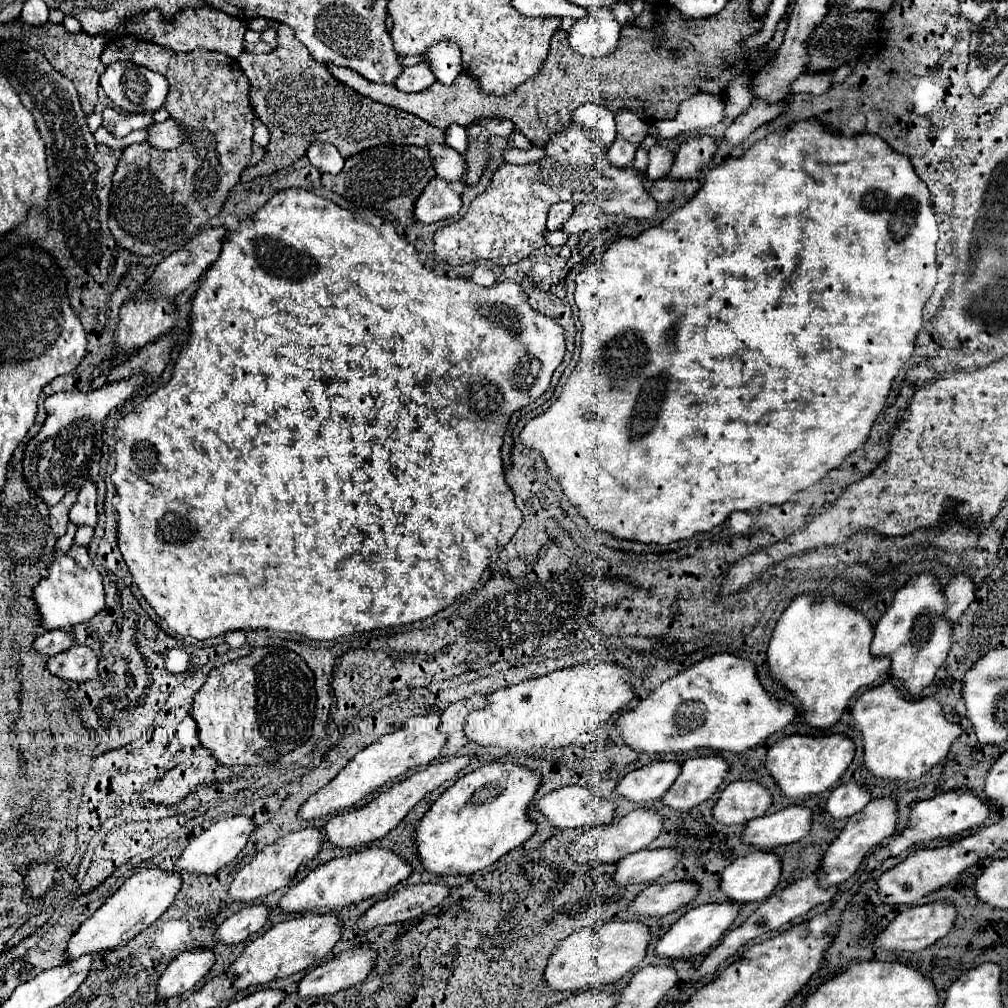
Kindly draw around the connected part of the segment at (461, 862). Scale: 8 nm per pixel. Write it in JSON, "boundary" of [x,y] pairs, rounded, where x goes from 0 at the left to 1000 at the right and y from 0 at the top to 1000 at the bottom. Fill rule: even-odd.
{"boundary":[[[487,756],[455,772],[426,802],[414,819],[414,843],[430,867],[465,869],[525,833],[533,817],[525,812],[525,796],[537,782],[537,768],[511,756]]]}

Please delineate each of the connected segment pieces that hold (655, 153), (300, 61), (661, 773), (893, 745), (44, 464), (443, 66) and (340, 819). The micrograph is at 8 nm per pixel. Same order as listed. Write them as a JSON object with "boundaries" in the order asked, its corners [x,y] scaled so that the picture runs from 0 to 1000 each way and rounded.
{"boundaries":[[[[648,145],[644,149],[644,165],[642,165],[642,177],[648,181],[648,179],[654,179],[658,175],[662,175],[662,171],[666,169],[666,163],[668,163],[668,151],[660,145]]],[[[273,22],[271,28],[275,30],[275,48],[269,54],[255,56],[243,52],[237,58],[237,65],[249,83],[249,105],[269,133],[263,155],[253,165],[241,169],[239,181],[289,165],[305,153],[311,141],[330,143],[340,157],[376,143],[412,143],[420,147],[432,141],[441,143],[439,129],[406,111],[370,101],[330,77],[322,63],[309,58],[287,26]]],[[[648,754],[638,762],[624,766],[614,778],[612,788],[626,794],[630,800],[640,800],[654,794],[676,768],[674,754]]],[[[884,677],[858,685],[846,698],[846,712],[856,728],[858,760],[878,774],[908,774],[938,754],[941,740],[955,726],[953,718],[938,712],[934,698],[926,692],[900,692]]],[[[138,371],[88,389],[57,389],[45,397],[47,417],[41,429],[27,440],[23,464],[29,482],[49,502],[57,500],[66,486],[78,484],[84,474],[88,474],[90,458],[100,452],[100,419],[108,413],[108,407],[114,407],[116,401],[122,401],[130,391],[140,387],[142,381],[144,373]]],[[[438,40],[428,50],[418,54],[420,62],[430,69],[432,77],[439,83],[447,83],[457,71],[457,48],[449,40]]],[[[467,748],[463,750],[447,750],[447,752],[441,752],[441,754],[436,754],[436,756],[430,756],[426,760],[422,760],[420,764],[404,770],[402,774],[386,780],[382,786],[378,786],[370,796],[366,796],[364,800],[360,802],[354,802],[354,804],[342,804],[340,808],[334,808],[330,810],[322,823],[326,827],[326,835],[330,839],[336,839],[336,841],[348,841],[348,839],[364,839],[372,833],[378,833],[380,829],[384,829],[408,804],[410,800],[426,786],[430,786],[434,780],[438,780],[439,776],[443,774],[449,774],[453,770],[455,764],[459,764],[461,760],[465,760],[465,756],[469,754]]]]}

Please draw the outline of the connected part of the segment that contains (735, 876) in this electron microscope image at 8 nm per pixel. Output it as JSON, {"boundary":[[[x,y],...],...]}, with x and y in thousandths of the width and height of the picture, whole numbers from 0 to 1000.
{"boundary":[[[745,845],[725,855],[715,867],[715,885],[729,895],[755,895],[775,873],[775,851],[767,845]]]}

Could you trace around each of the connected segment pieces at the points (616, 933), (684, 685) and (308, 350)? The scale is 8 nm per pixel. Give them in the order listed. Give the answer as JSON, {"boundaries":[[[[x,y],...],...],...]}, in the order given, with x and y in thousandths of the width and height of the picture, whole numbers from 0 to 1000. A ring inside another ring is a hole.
{"boundaries":[[[[608,913],[592,921],[578,921],[568,925],[557,935],[541,960],[541,972],[551,982],[576,982],[576,980],[598,980],[614,970],[618,970],[624,962],[634,958],[634,954],[642,946],[642,938],[646,935],[644,919],[634,913]]],[[[709,649],[658,677],[632,702],[620,706],[612,720],[622,740],[644,750],[676,748],[691,742],[739,746],[767,726],[777,724],[787,710],[789,700],[785,696],[767,692],[755,681],[747,657],[727,649]]],[[[287,187],[275,190],[253,214],[245,216],[243,220],[237,222],[233,230],[229,230],[223,240],[221,240],[221,250],[217,252],[215,260],[203,270],[203,276],[199,280],[199,286],[193,290],[191,296],[191,312],[189,312],[189,323],[188,323],[188,337],[184,345],[178,349],[178,357],[174,361],[172,375],[156,385],[148,395],[144,395],[140,401],[132,405],[124,415],[116,419],[114,427],[114,448],[116,448],[116,464],[110,470],[110,478],[114,480],[118,498],[114,502],[116,506],[116,538],[118,546],[128,562],[128,567],[132,571],[132,577],[136,579],[138,587],[142,593],[150,599],[154,609],[176,629],[180,631],[189,631],[195,635],[219,631],[225,625],[253,625],[253,623],[267,623],[267,625],[281,625],[281,627],[295,627],[301,629],[309,635],[332,635],[338,631],[346,631],[350,627],[360,627],[360,625],[372,625],[372,623],[386,623],[386,621],[400,621],[400,619],[410,619],[414,615],[426,613],[432,607],[443,603],[445,599],[451,597],[451,593],[463,585],[467,585],[479,565],[493,556],[495,548],[501,544],[501,540],[507,536],[507,532],[513,528],[517,522],[517,508],[509,498],[509,490],[499,474],[499,456],[497,456],[497,440],[499,440],[499,431],[503,427],[503,421],[507,417],[507,411],[515,405],[521,405],[527,401],[527,397],[533,397],[545,383],[549,369],[559,357],[561,351],[561,329],[559,323],[541,313],[539,310],[531,308],[525,304],[519,286],[509,280],[493,280],[485,286],[475,284],[467,278],[459,276],[443,276],[443,274],[434,274],[428,268],[422,268],[420,262],[416,260],[414,248],[398,236],[390,222],[374,216],[374,214],[356,214],[350,212],[328,198],[314,194],[305,188],[297,187]]]]}

